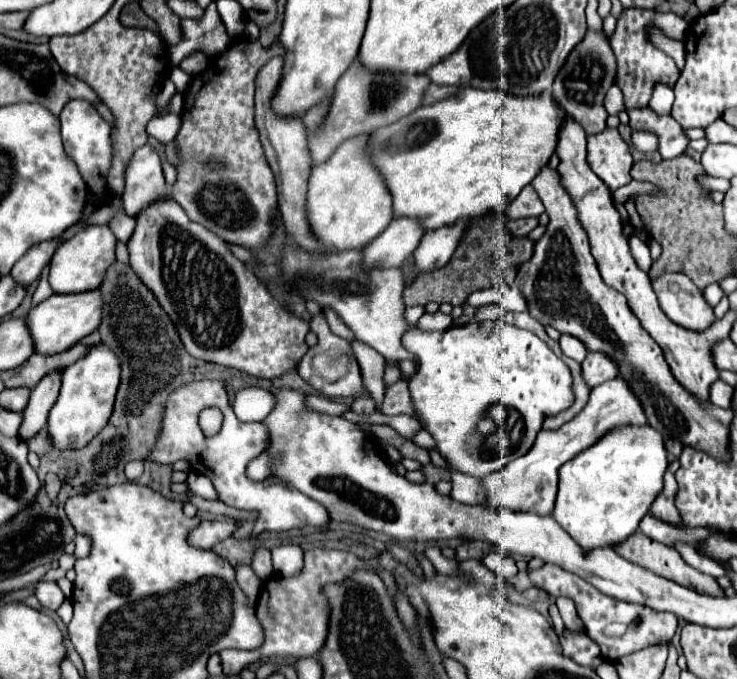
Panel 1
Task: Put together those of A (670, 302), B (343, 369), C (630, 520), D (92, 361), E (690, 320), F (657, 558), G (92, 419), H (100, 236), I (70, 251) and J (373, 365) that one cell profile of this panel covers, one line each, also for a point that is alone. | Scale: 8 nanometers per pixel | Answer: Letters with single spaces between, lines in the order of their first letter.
A E
B
C
D G
F
H I
J

